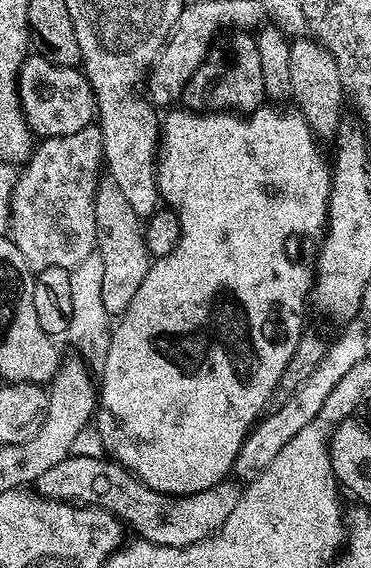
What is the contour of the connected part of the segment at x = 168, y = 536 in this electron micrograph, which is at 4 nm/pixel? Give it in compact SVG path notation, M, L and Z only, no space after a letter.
M72 455L61 459L54 467L49 467L35 482L34 492L43 497L51 497L55 501L69 501L80 505L97 505L99 508L109 511L113 516L122 519L128 526L140 529L142 537L148 544L161 546L187 546L195 542L203 541L210 537L229 517L230 512L237 507L239 502L240 486L231 483L229 479L219 481L205 491L173 496L163 494L155 489L150 489L138 480L134 473L127 472L118 461L103 457L78 457Z

